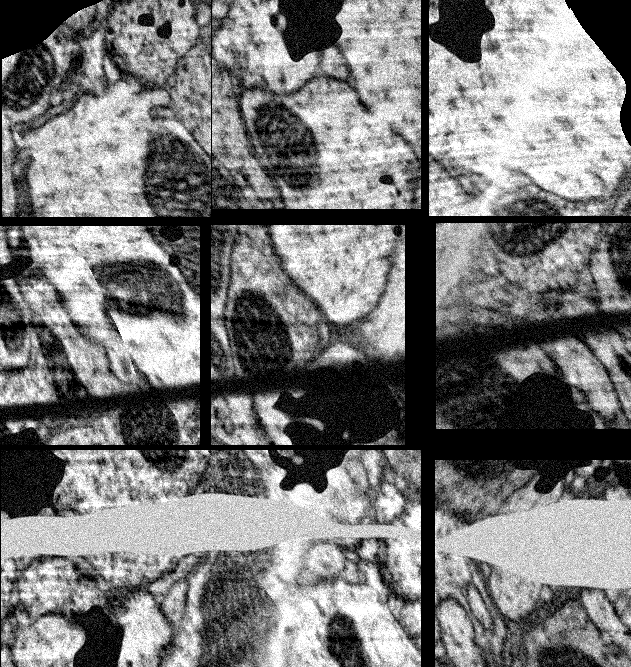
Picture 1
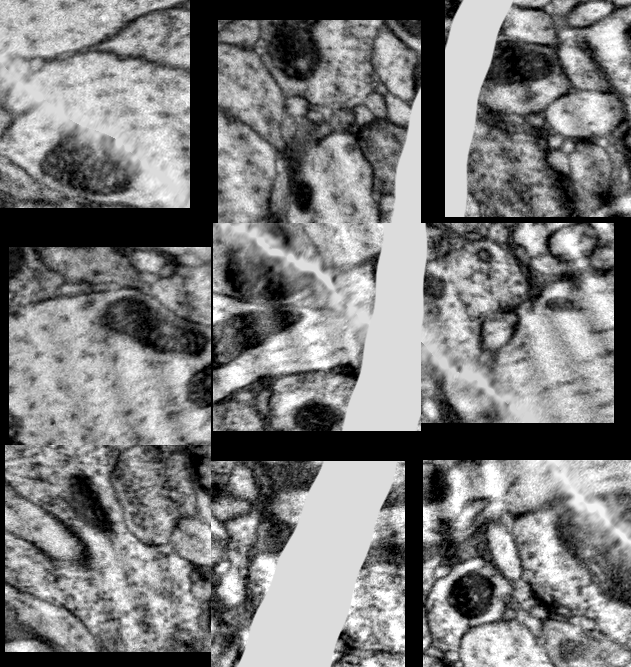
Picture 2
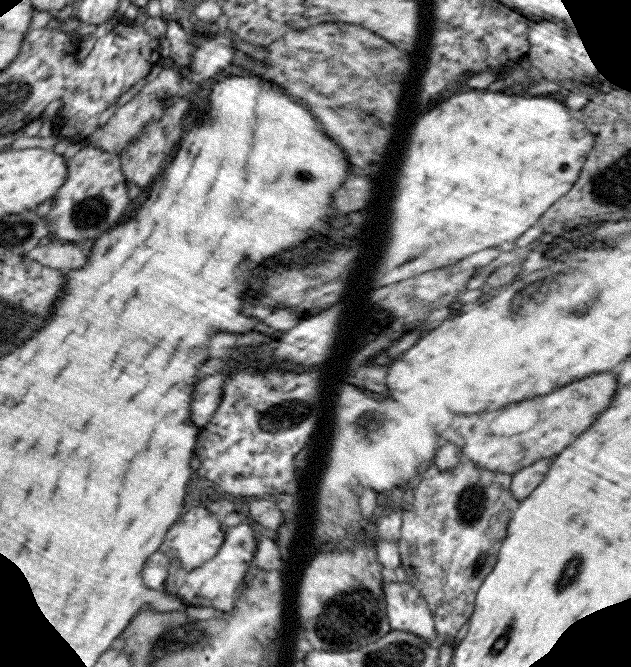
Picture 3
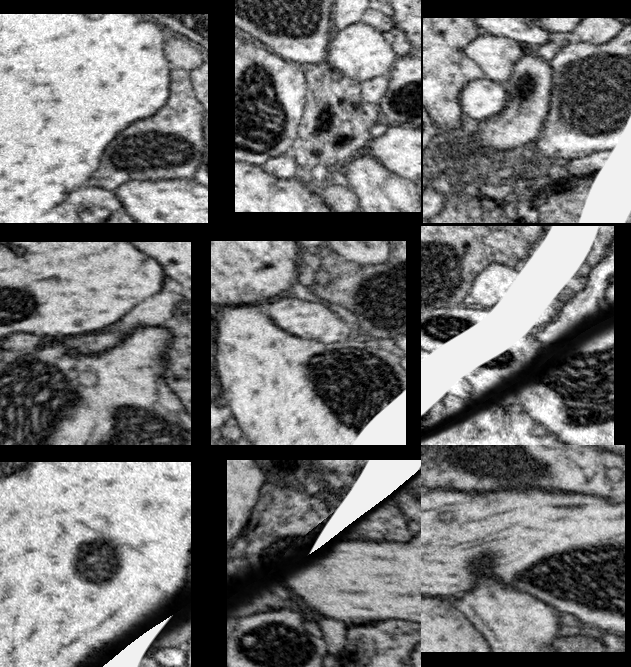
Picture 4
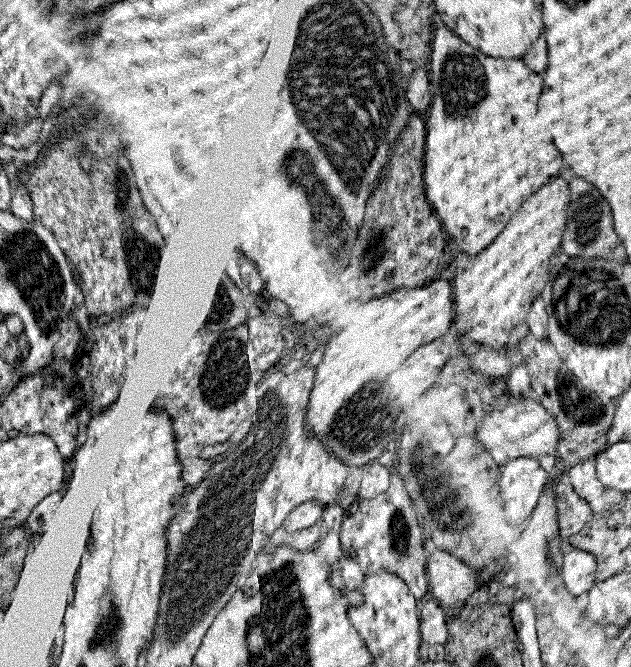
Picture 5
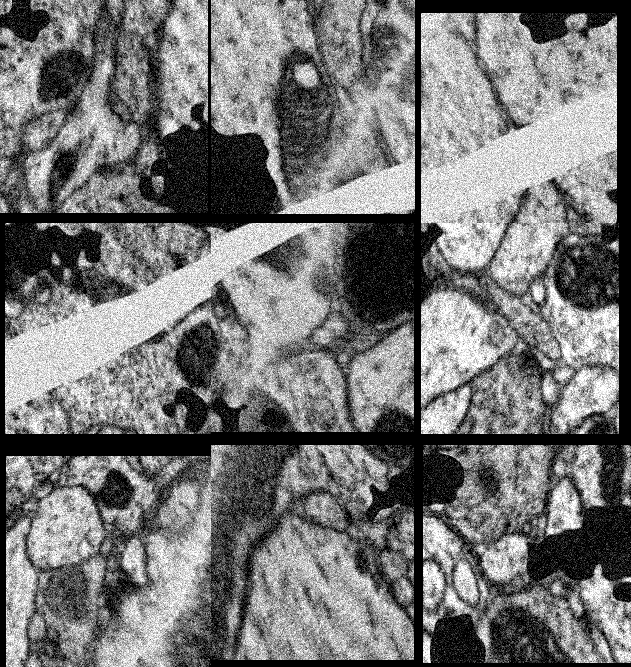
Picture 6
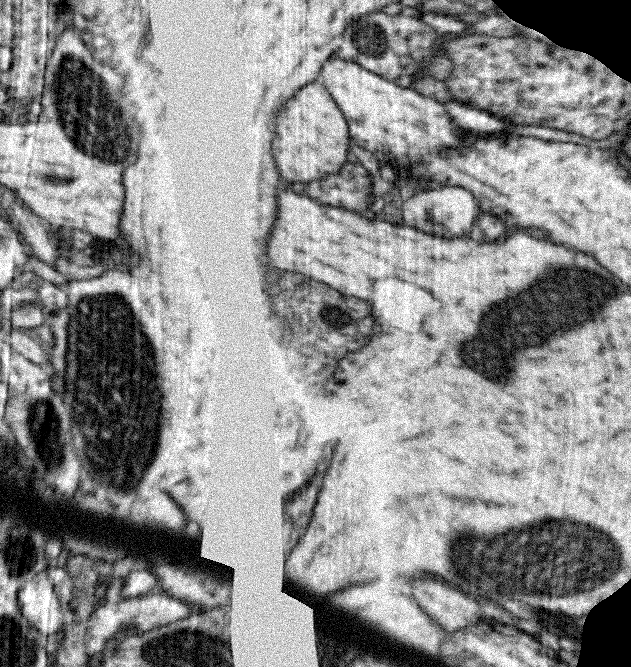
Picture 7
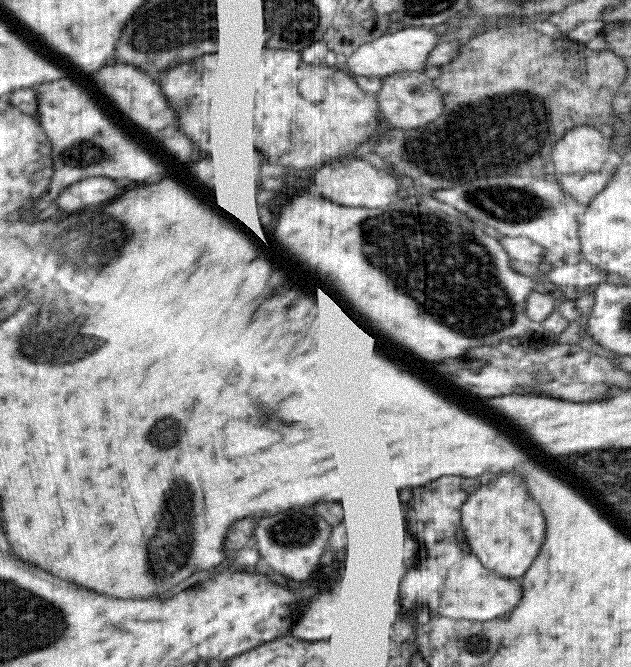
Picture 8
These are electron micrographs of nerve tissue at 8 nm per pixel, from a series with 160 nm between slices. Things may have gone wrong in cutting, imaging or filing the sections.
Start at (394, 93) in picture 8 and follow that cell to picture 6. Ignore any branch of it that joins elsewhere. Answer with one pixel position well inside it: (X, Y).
(594, 390)

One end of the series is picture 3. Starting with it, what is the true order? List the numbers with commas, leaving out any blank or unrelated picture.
3, 2, 6, 1, 5, 4, 8, 7

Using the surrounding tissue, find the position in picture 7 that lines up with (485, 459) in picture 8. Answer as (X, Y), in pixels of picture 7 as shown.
(296, 191)

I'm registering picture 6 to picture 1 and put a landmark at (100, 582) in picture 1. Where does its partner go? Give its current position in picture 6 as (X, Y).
(137, 460)

